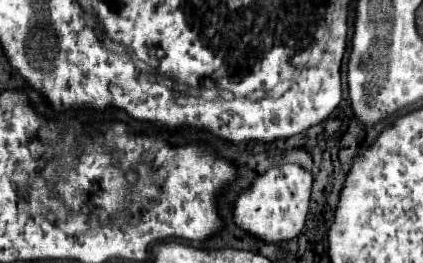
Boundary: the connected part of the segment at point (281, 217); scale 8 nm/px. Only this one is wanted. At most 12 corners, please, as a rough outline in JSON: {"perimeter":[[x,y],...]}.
{"perimeter":[[268,169],[236,199],[234,221],[264,241],[304,227],[312,175]]}

